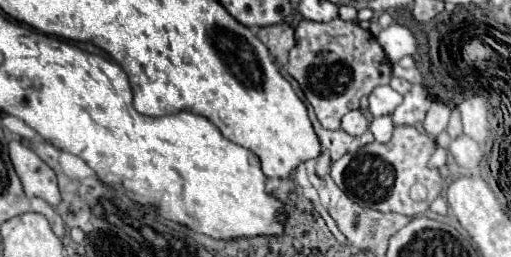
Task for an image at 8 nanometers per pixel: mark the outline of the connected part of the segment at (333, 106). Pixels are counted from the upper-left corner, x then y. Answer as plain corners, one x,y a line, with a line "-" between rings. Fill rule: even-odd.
335,18
331,22
301,20
299,26
295,28
295,40
297,40
297,44
289,52
287,72
299,82
305,98
311,102
323,128
329,128
329,130
341,128
341,118
349,110
359,108
359,100
363,96
369,96
375,86
389,84
389,80
391,80
391,62
385,58
381,44
369,30
363,30
357,22
345,22
341,18

